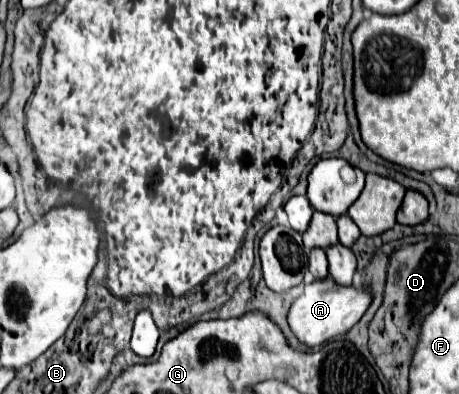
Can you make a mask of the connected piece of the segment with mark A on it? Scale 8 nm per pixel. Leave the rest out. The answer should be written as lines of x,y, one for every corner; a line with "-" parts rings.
332,279
314,281
304,287
304,293
288,309
288,325
300,343
304,343
306,347
316,347
338,335
348,333
366,313
370,301
372,297
364,289
342,287
336,285

